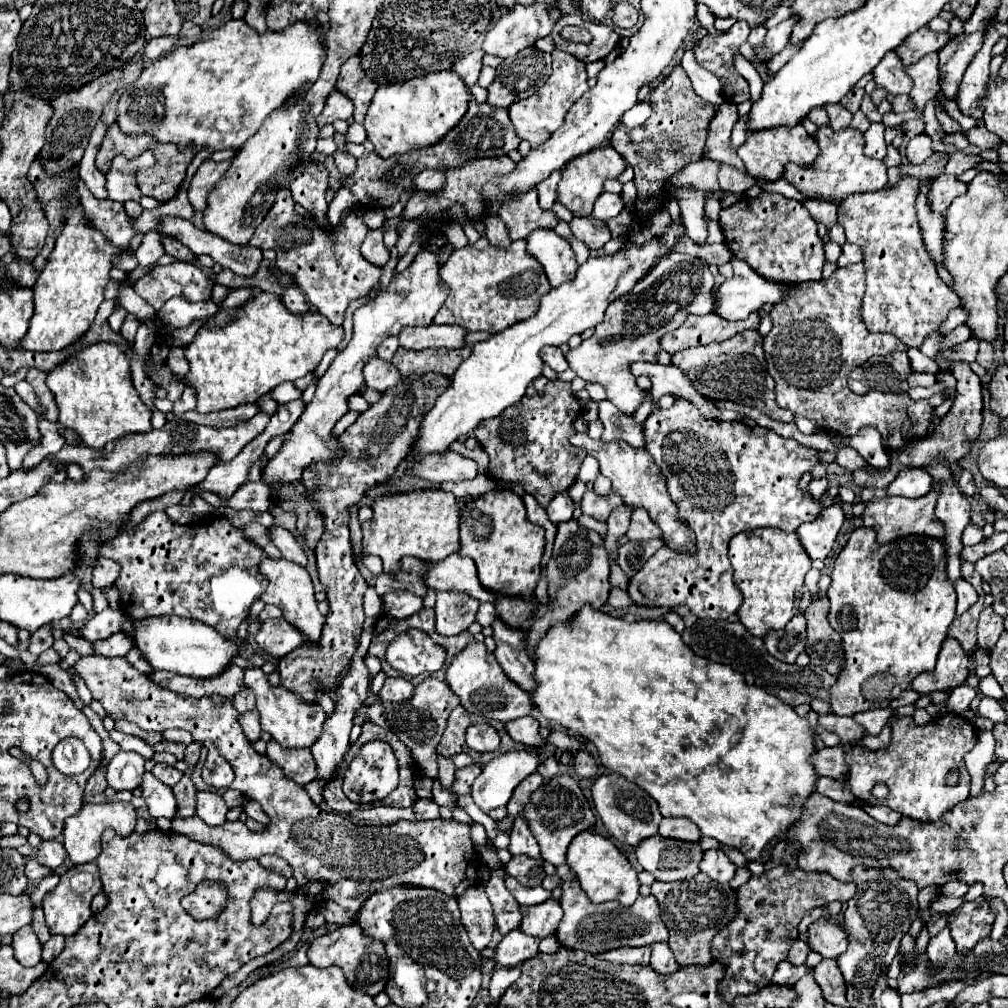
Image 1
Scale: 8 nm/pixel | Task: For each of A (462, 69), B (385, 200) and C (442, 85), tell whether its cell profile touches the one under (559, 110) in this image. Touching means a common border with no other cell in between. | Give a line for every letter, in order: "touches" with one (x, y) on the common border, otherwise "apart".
A: apart
B: touches (513, 125)
C: apart

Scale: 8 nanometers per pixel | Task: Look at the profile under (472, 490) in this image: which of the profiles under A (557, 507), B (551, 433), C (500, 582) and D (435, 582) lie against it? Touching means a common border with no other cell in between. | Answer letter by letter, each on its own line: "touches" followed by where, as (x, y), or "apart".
A: apart
B: touches (493, 478)
C: touches (485, 492)
D: apart

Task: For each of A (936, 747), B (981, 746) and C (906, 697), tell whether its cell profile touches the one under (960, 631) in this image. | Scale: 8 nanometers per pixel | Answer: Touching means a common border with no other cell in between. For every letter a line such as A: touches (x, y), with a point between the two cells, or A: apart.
A: apart
B: apart
C: apart

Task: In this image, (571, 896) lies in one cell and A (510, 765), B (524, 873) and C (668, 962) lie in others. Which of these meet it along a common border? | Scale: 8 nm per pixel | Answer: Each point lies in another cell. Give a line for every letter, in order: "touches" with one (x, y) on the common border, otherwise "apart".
A: apart
B: apart
C: touches (659, 941)

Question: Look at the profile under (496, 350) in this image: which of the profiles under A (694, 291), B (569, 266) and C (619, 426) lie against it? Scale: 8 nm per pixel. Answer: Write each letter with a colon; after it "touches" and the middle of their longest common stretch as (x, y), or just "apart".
A: touches (623, 294)
B: touches (567, 281)
C: apart

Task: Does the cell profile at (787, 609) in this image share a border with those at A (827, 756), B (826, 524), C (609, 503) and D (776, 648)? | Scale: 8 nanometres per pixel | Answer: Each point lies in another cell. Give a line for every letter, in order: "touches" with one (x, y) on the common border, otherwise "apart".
A: apart
B: touches (802, 546)
C: apart
D: touches (783, 626)

